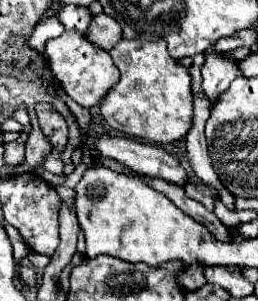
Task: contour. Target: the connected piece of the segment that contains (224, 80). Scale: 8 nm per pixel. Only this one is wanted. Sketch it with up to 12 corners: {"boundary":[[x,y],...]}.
{"boundary":[[204,53],[202,89],[214,103],[242,75],[238,59]]}

